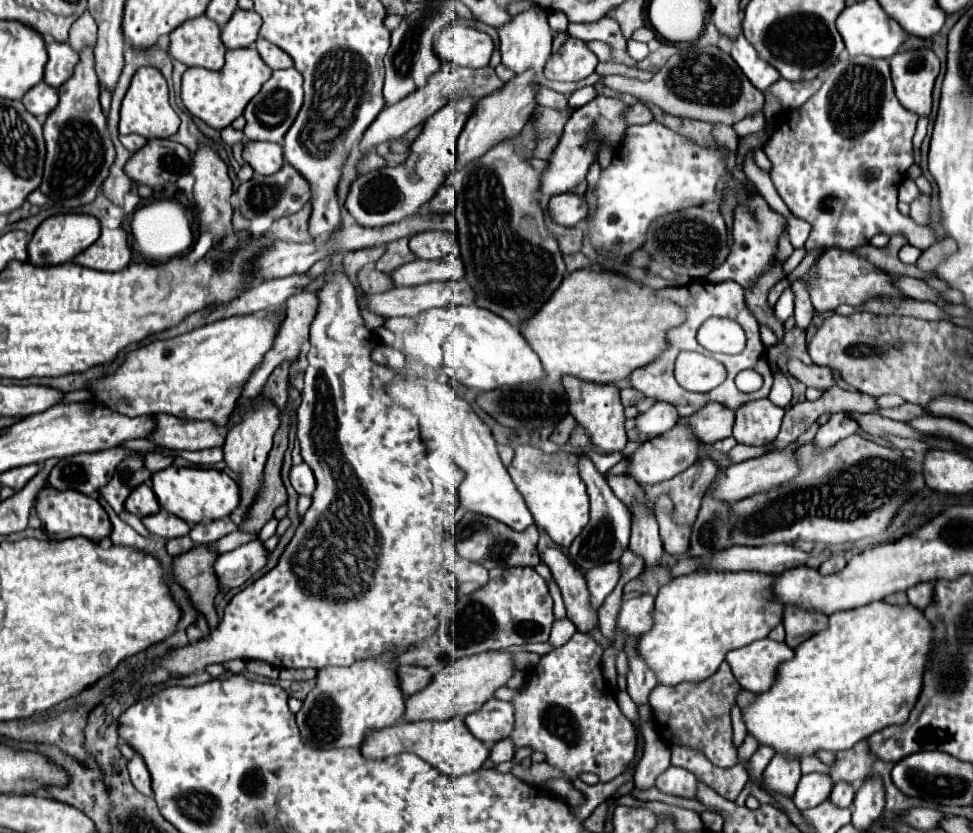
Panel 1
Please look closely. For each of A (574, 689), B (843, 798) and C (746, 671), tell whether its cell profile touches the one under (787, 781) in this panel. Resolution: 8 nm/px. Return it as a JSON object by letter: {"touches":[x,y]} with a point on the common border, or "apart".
{"A":"apart","B":"apart","C":"apart"}

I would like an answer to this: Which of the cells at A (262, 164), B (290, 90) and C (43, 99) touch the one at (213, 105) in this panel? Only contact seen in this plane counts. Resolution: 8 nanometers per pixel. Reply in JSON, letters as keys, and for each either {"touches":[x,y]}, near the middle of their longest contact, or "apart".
{"A":"apart","B":{"touches":[258,92]},"C":"apart"}

